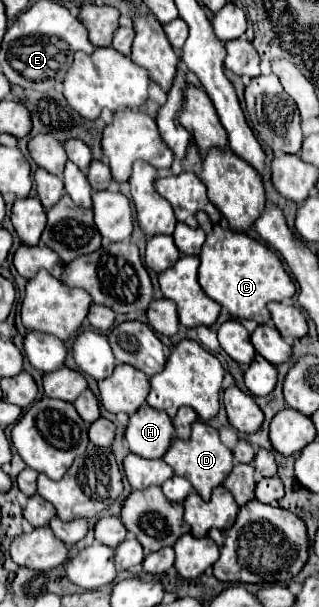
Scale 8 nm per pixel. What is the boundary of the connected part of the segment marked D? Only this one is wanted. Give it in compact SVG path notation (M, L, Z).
M198 421L192 425L192 437L188 441L176 439L168 449L168 453L164 455L164 461L174 469L176 475L186 477L204 501L210 501L212 489L222 485L222 481L232 471L232 451L220 441L218 431L214 427Z

